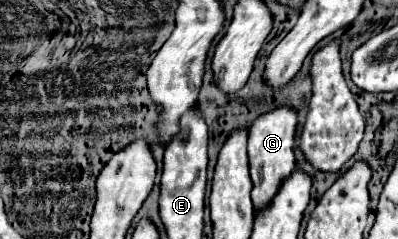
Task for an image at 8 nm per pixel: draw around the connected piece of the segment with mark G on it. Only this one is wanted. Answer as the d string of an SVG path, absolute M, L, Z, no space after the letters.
M280 105L264 115L260 115L248 135L248 159L250 159L250 177L254 183L252 189L252 201L254 207L262 207L274 191L278 191L278 183L286 179L286 175L294 167L294 143L296 143L296 125L298 125L298 109L292 105Z

